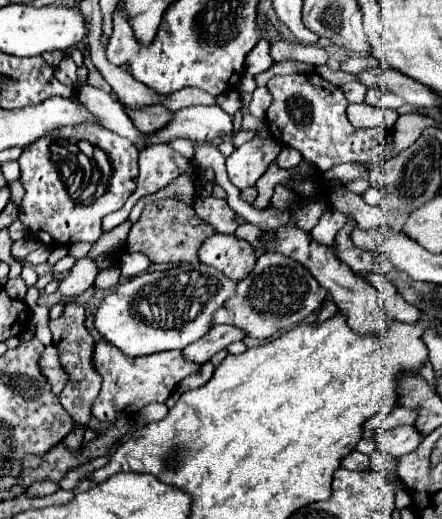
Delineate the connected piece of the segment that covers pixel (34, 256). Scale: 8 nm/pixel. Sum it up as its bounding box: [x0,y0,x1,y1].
[21,246,51,265]

